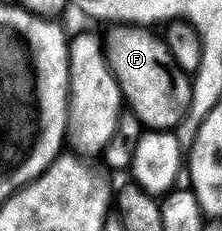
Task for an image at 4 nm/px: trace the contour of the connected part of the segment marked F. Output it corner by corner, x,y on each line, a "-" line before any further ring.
114,25
109,28
110,32
105,32
104,46
106,49
106,60
116,77
116,81
122,90
122,97
125,106
143,123
143,128
152,131
173,132
186,119
190,112
190,106
194,100
194,88
191,76
186,72
178,70
174,63
165,42
161,38
154,36
153,30
144,27
131,27
129,25

